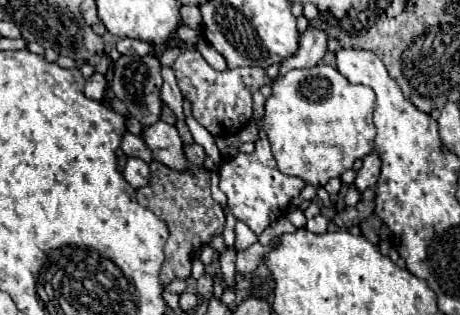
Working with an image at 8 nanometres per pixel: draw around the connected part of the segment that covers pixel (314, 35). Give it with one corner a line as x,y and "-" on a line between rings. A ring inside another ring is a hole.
309,26
309,30
305,30
301,34
297,52
291,58
281,62
277,76
283,76
283,74
287,74
293,68
315,66
315,64
319,64
323,60
325,52
327,52
327,34
321,28

